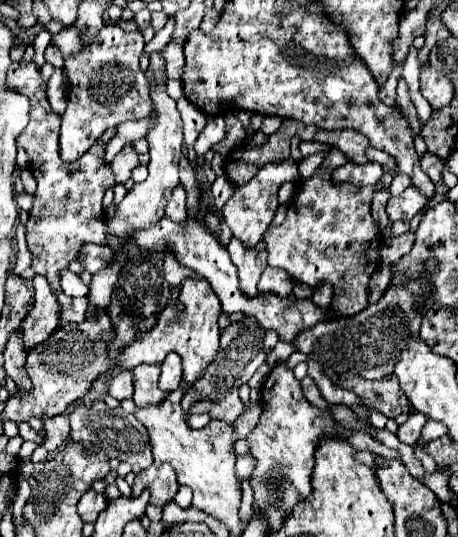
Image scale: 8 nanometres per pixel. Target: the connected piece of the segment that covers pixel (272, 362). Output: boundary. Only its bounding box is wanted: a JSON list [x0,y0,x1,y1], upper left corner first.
[266,340,297,368]

